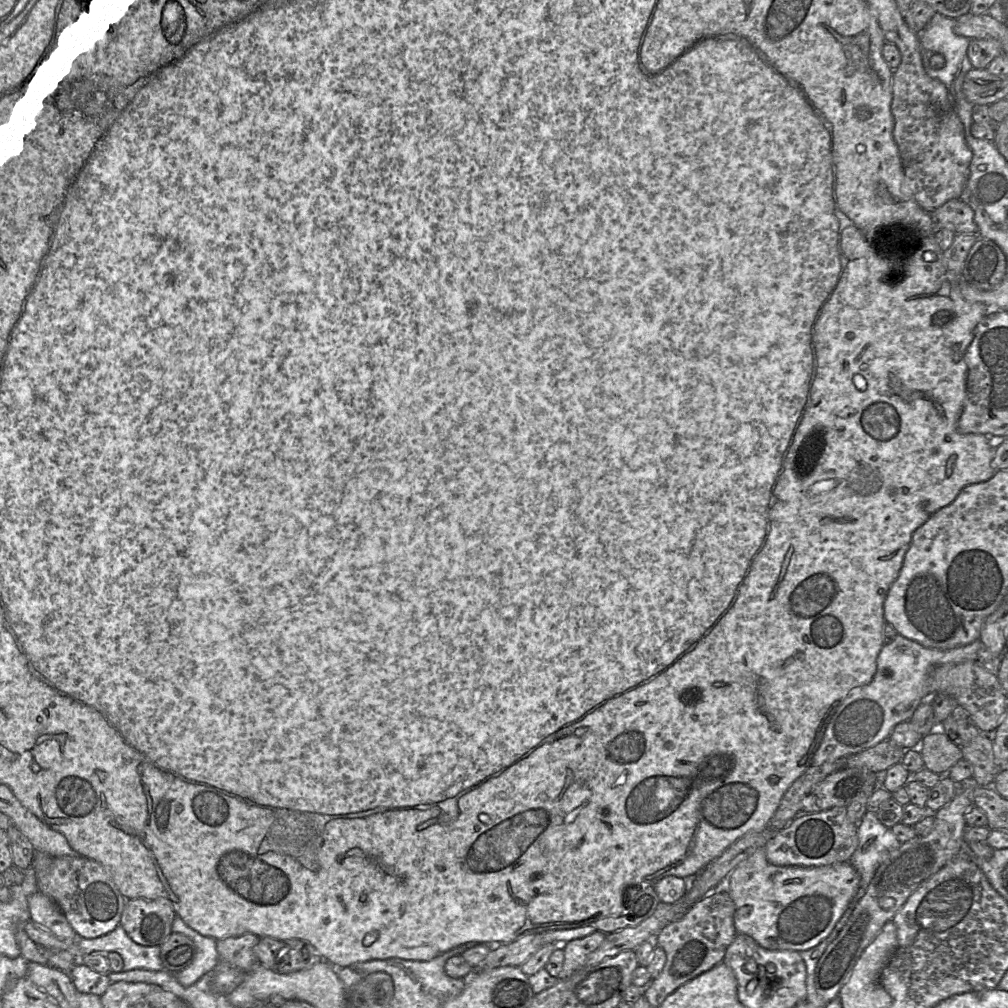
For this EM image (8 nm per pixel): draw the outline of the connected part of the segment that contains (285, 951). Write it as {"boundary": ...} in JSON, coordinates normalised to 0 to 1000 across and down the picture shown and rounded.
{"boundary":[[[292,931],[282,934],[282,938],[274,949],[272,963],[279,966],[295,964],[309,960],[319,952],[310,937],[304,933]]]}

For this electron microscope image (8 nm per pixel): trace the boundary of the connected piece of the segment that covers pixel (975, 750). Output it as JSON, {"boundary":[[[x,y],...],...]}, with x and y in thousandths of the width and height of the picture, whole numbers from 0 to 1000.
{"boundary":[[[986,725],[973,726],[960,739],[953,742],[954,753],[964,759],[964,773],[971,781],[984,780],[986,773],[993,765],[987,756],[985,733]]]}

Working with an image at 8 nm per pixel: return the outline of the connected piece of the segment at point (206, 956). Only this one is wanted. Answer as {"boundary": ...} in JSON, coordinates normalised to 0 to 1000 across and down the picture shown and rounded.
{"boundary":[[[188,919],[187,922],[189,924],[189,928],[182,923],[179,925],[171,923],[173,926],[187,929],[194,938],[194,947],[191,954],[184,961],[172,965],[177,974],[184,979],[191,977],[218,954],[218,948],[215,944],[215,933],[199,928]]]}

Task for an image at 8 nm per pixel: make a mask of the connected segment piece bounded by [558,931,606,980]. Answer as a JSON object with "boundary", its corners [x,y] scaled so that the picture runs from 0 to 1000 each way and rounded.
{"boundary":[[[590,924],[580,930],[558,937],[560,955],[554,970],[564,971],[570,963],[579,959],[582,949],[598,936],[600,930],[599,925]]]}

